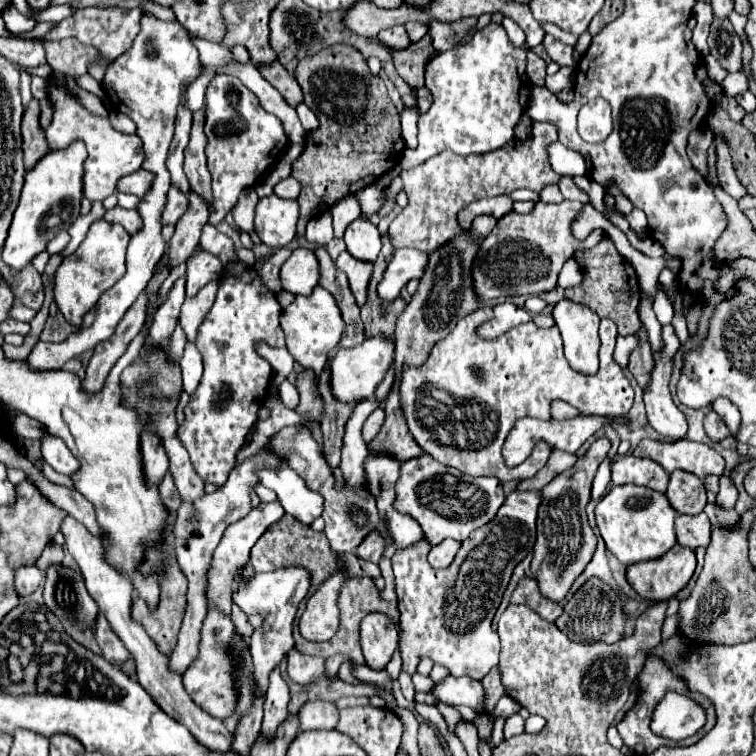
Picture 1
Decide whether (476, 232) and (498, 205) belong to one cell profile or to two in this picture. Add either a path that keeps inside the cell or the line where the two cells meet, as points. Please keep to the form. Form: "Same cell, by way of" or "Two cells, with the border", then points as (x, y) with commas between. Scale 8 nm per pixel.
Two cells, with the border (467, 230), (471, 227), (472, 221), (477, 216), (493, 215), (495, 218), (498, 219)

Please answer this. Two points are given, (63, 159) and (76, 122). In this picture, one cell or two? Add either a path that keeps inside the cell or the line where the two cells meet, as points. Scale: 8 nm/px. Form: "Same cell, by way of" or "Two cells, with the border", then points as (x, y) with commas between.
Two cells, with the border (50, 149), (66, 148), (71, 142), (78, 139), (86, 144), (88, 156), (84, 161), (84, 196)

